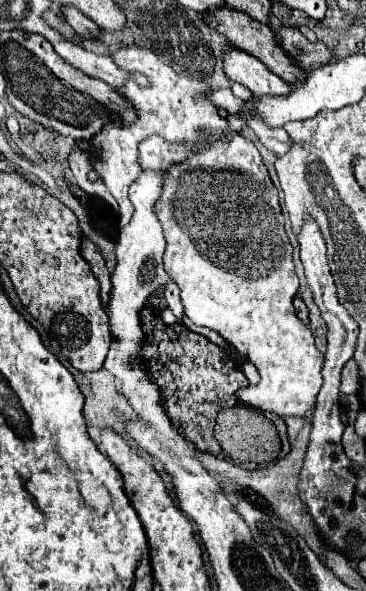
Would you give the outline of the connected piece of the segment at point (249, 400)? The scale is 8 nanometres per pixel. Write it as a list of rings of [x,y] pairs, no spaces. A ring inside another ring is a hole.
[[[125,47],[113,55],[113,61],[127,71],[145,73],[151,81],[147,89],[141,89],[135,83],[125,83],[121,89],[117,89],[137,107],[139,117],[133,125],[105,125],[105,129],[89,141],[93,169],[119,203],[119,225],[129,225],[133,217],[133,203],[129,201],[127,191],[137,179],[137,173],[141,173],[141,165],[137,165],[137,153],[139,143],[145,137],[159,135],[167,141],[181,141],[181,145],[195,148],[201,146],[202,149],[198,149],[187,160],[181,161],[181,165],[173,165],[173,169],[165,173],[165,189],[155,205],[157,219],[161,221],[167,239],[163,255],[165,271],[181,289],[185,315],[197,325],[215,329],[227,343],[231,343],[239,351],[241,357],[247,357],[259,369],[259,385],[237,391],[237,397],[243,403],[259,411],[277,413],[281,417],[311,415],[315,409],[315,397],[323,385],[321,365],[325,361],[325,355],[315,347],[313,331],[301,323],[293,309],[293,297],[299,291],[299,279],[291,261],[293,247],[285,233],[277,189],[269,179],[269,173],[263,165],[257,147],[251,139],[243,137],[241,133],[227,135],[227,120],[219,117],[217,109],[213,109],[213,105],[203,99],[203,95],[209,91],[205,83],[177,75],[169,65],[161,63],[157,55],[153,55],[149,49]],[[201,128],[206,129],[204,136],[201,135]]]

